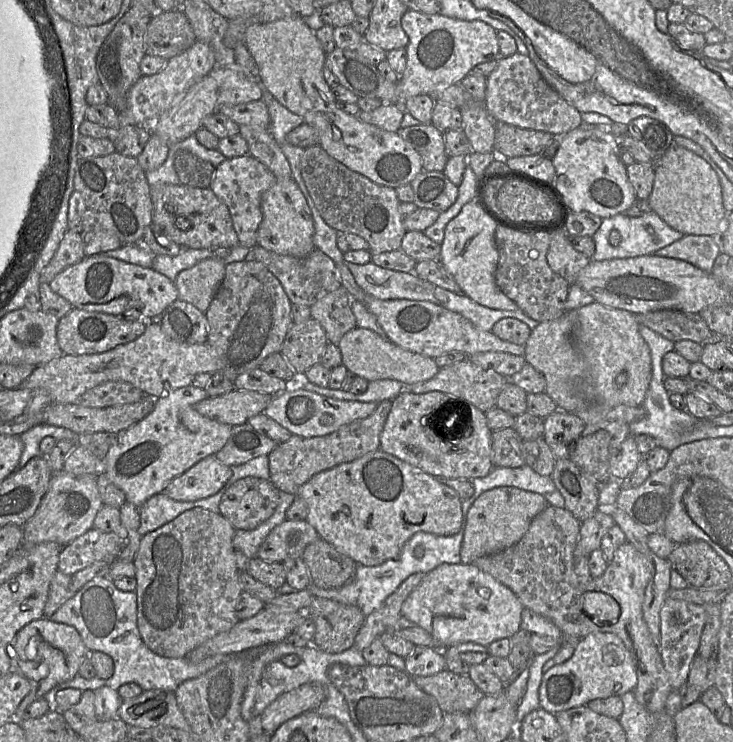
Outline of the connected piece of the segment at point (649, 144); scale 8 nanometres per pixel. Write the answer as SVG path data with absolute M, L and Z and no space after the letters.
M641 116L629 122L627 132L647 148L653 161L659 159L673 145L674 135L670 129L648 116Z

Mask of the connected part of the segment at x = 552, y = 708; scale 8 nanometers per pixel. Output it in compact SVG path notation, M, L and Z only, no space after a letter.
M594 632L576 641L570 659L543 674L539 687L540 707L556 714L588 704L595 699L622 696L637 685L635 660L622 640L613 633Z

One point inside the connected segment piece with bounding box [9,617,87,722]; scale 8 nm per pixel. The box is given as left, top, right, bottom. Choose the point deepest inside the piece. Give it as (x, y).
(47, 653)

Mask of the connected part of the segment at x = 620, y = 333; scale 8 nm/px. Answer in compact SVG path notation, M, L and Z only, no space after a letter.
M593 302L578 309L565 311L555 320L538 323L531 330L524 345L524 358L526 363L544 376L545 393L555 401L558 410L575 413L593 403L641 406L651 381L652 364L649 346L641 336L639 326L633 313Z

